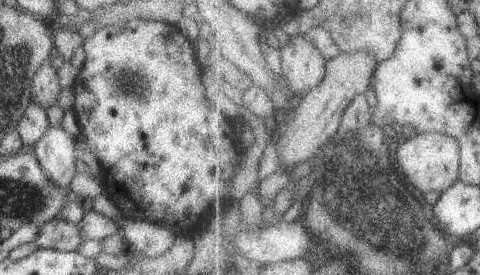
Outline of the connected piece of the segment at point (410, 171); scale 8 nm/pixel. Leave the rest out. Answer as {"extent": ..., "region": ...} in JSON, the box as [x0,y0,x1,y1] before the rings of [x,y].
{"extent":[396,132,463,194],"region":[[[419,132],[413,138],[401,141],[396,150],[399,167],[422,194],[430,191],[444,193],[460,180],[463,156],[461,144],[453,136],[439,132]]]}

